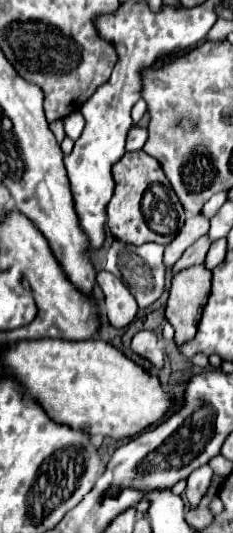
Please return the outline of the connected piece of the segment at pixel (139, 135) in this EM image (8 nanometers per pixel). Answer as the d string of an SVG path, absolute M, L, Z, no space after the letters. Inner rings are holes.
M131 127L129 137L127 137L127 151L137 151L145 145L147 139L147 131L141 127Z

